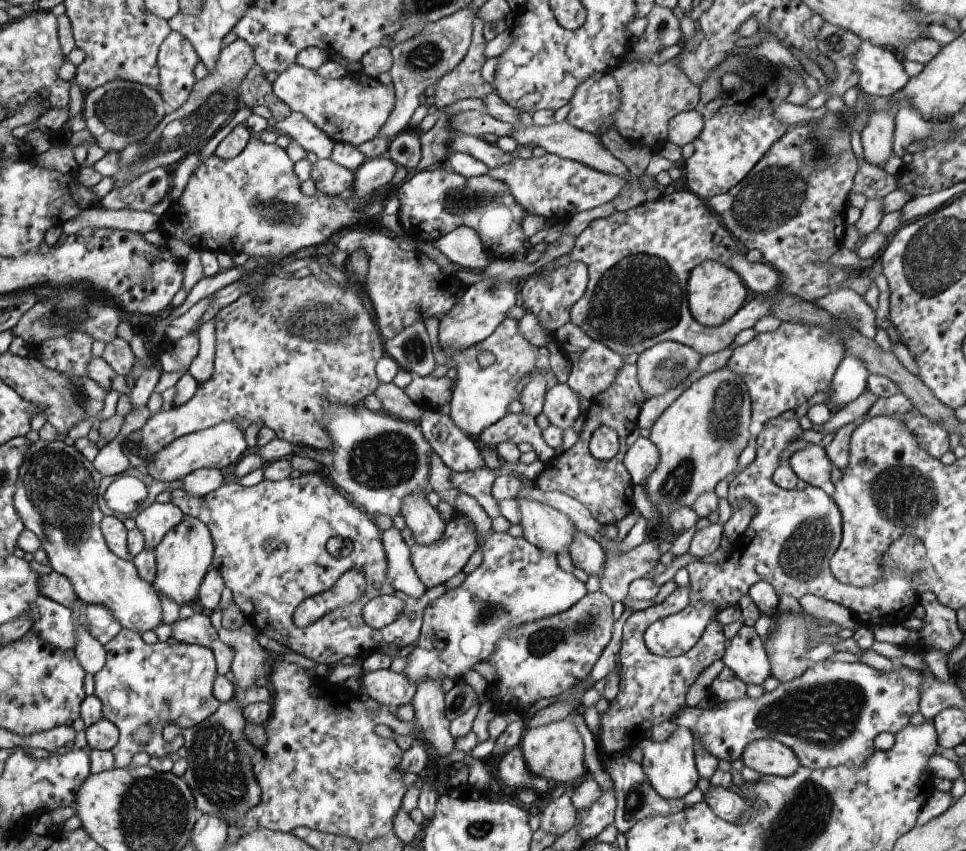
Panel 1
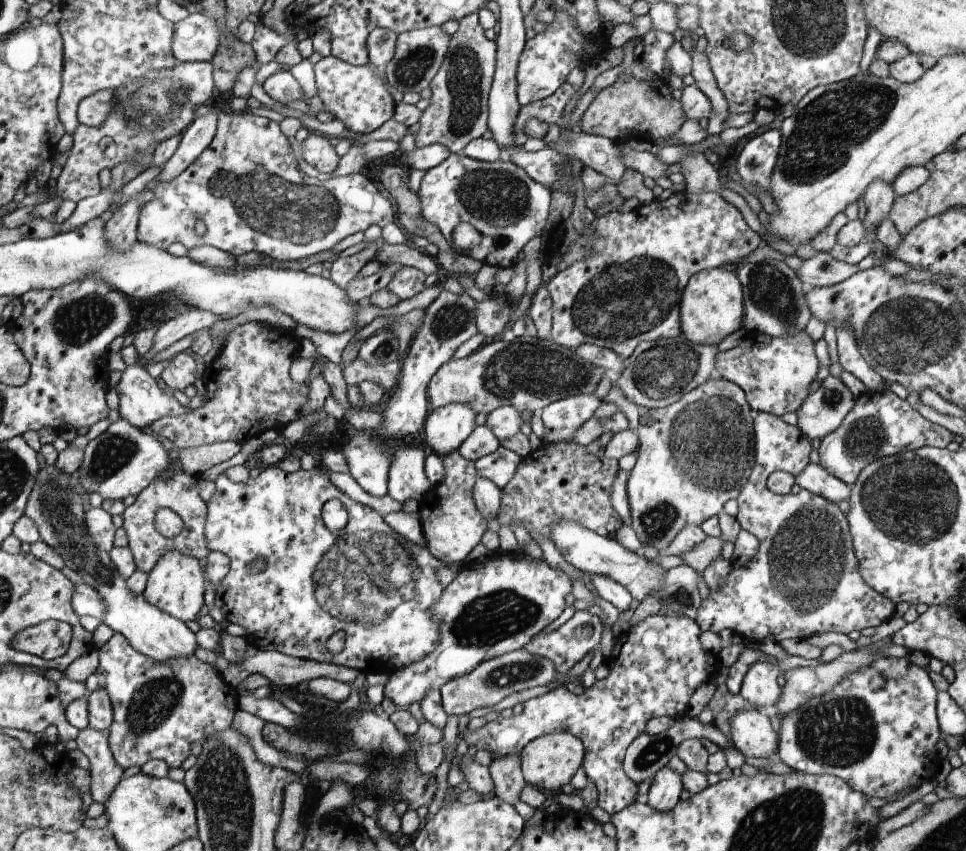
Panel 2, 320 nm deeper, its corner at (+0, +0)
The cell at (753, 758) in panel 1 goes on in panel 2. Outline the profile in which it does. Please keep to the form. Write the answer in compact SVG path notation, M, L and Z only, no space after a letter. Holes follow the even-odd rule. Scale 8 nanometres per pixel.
M740 709L729 722L732 744L746 757L775 757L778 738L768 716L756 709Z

